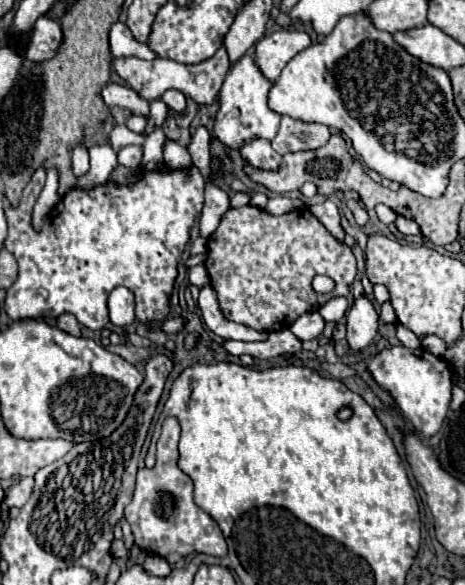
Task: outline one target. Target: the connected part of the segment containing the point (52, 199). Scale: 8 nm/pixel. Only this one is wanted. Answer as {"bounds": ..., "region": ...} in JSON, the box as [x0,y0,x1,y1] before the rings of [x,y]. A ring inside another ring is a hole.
{"bounds":[33,170,59,232],"region":[[[47,170],[47,180],[45,180],[45,186],[37,198],[37,204],[35,204],[35,210],[33,210],[33,228],[39,232],[39,228],[43,226],[43,218],[45,214],[57,204],[59,200],[59,194],[57,194],[57,186],[59,186],[59,174],[57,170]]]}

